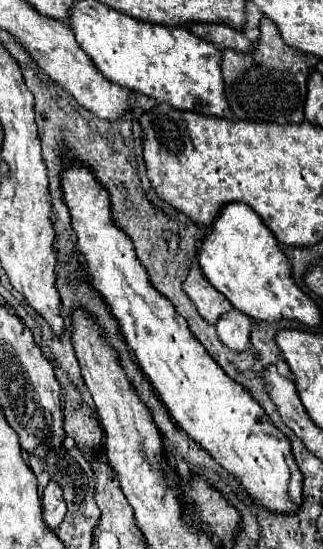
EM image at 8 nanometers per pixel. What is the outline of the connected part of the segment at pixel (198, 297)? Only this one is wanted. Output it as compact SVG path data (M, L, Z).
M195 261L185 283L183 283L185 293L189 295L189 299L195 303L199 315L209 321L209 323L217 323L217 319L227 313L231 309L231 303L205 279L199 263Z

